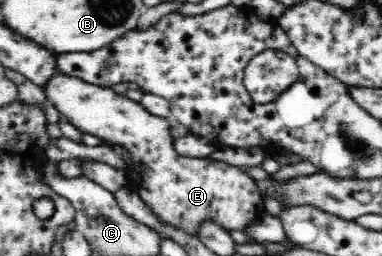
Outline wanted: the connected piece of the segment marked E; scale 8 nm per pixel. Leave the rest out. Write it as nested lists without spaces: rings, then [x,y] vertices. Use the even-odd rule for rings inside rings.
[[[62,73],[46,80],[45,84],[43,91],[46,94],[47,103],[58,109],[74,127],[84,133],[95,135],[106,143],[121,145],[131,153],[132,162],[127,169],[127,175],[133,174],[137,178],[141,187],[137,194],[155,213],[160,223],[180,229],[184,234],[198,237],[200,225],[204,221],[218,223],[228,233],[244,232],[256,221],[256,217],[262,214],[259,205],[263,201],[263,195],[256,181],[252,180],[241,168],[223,161],[199,161],[196,158],[182,157],[174,149],[174,138],[170,134],[171,127],[168,120],[148,113],[141,103],[134,103],[125,95],[116,94],[111,88],[91,85],[90,82],[80,81],[78,77],[70,77]]]

